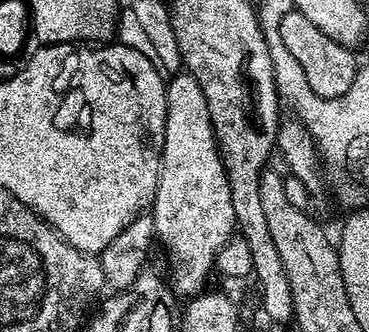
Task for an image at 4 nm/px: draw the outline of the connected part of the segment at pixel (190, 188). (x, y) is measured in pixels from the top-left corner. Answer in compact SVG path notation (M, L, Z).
M180 71L168 78L165 86L167 99L167 119L163 135L163 155L159 183L153 196L151 212L153 231L156 240L161 240L165 253L169 256L169 273L167 281L175 294L185 299L192 299L198 293L206 292L205 280L209 272L214 272L217 264L217 252L224 247L237 229L235 207L231 207L231 187L229 177L225 174L225 165L221 161L217 137L213 134L211 111L207 111L207 95L199 87L199 79L188 71Z

